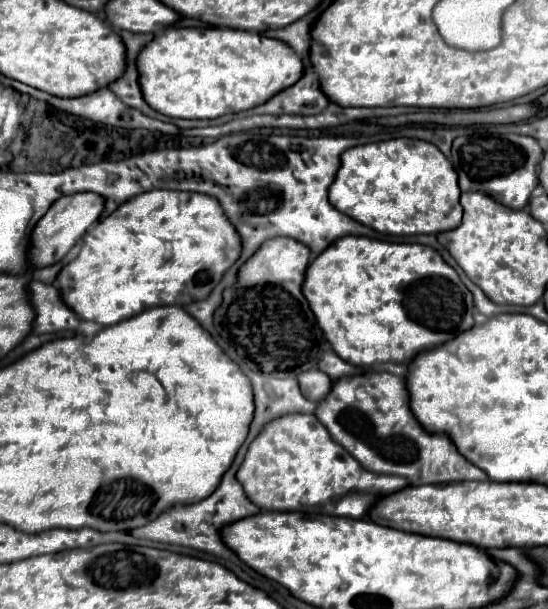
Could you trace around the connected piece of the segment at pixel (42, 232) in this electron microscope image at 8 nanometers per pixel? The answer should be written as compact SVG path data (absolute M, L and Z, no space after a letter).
M77 192L71 196L63 196L53 202L53 206L47 210L47 214L41 218L41 222L35 226L31 236L31 250L29 260L33 268L45 268L55 262L61 262L65 254L71 250L71 246L85 234L85 230L97 222L97 218L103 212L105 198L95 192Z

